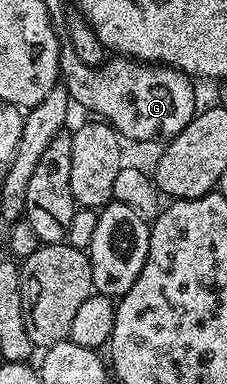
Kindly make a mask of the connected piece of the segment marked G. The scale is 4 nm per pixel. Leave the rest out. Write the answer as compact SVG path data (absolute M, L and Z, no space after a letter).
M63 38L60 42L59 67L61 84L65 85L71 100L74 100L77 106L79 103L82 108L96 114L93 116L111 124L121 137L131 140L171 137L181 132L195 115L193 80L184 71L174 67L166 67L163 64L144 64L127 57L109 58L100 67L86 66L77 59L68 38Z

